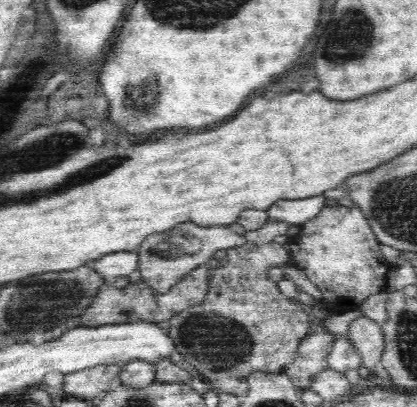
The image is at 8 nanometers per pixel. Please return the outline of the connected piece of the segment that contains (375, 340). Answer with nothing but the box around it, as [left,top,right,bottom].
[346,316,386,372]

